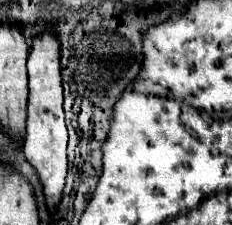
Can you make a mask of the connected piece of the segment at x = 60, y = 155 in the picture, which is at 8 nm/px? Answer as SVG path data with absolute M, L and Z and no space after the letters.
M46 29L40 35L32 37L30 57L28 57L28 119L26 119L26 139L24 139L24 155L34 165L40 181L44 185L46 203L52 209L62 195L64 179L66 179L66 143L68 133L64 125L64 109L62 109L62 77L60 77L60 39L54 31Z

